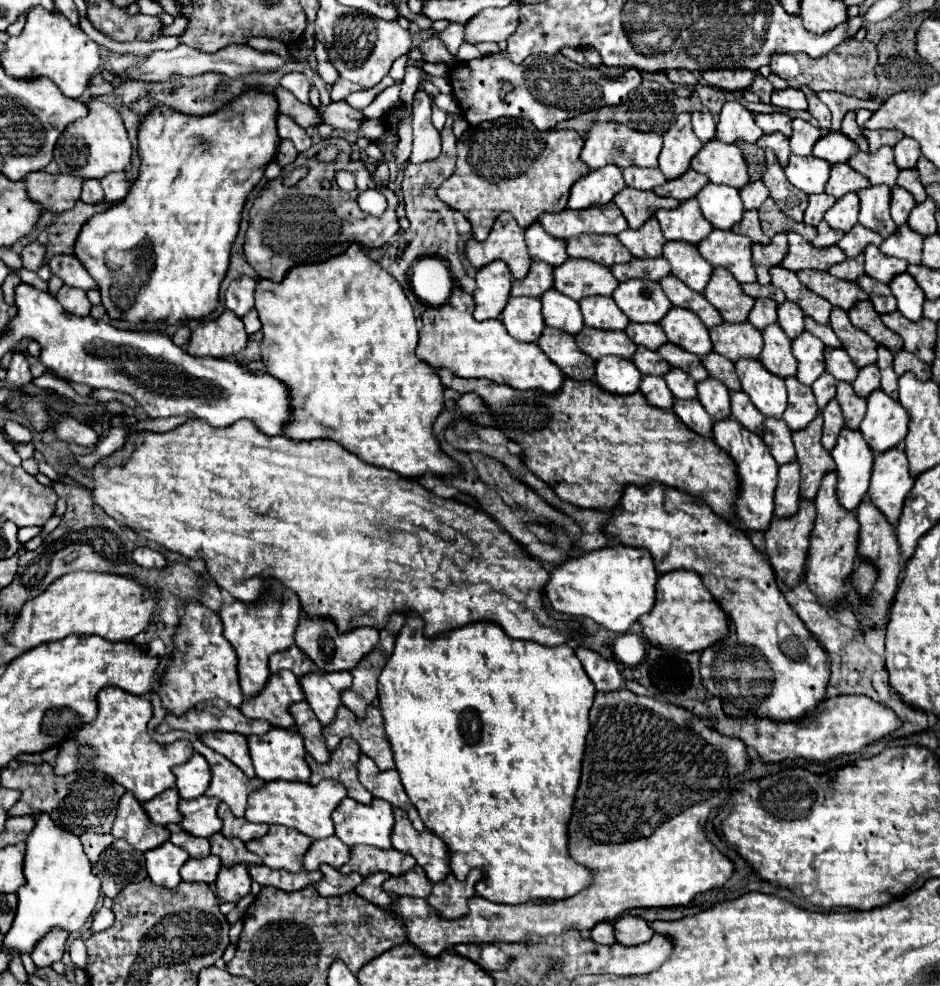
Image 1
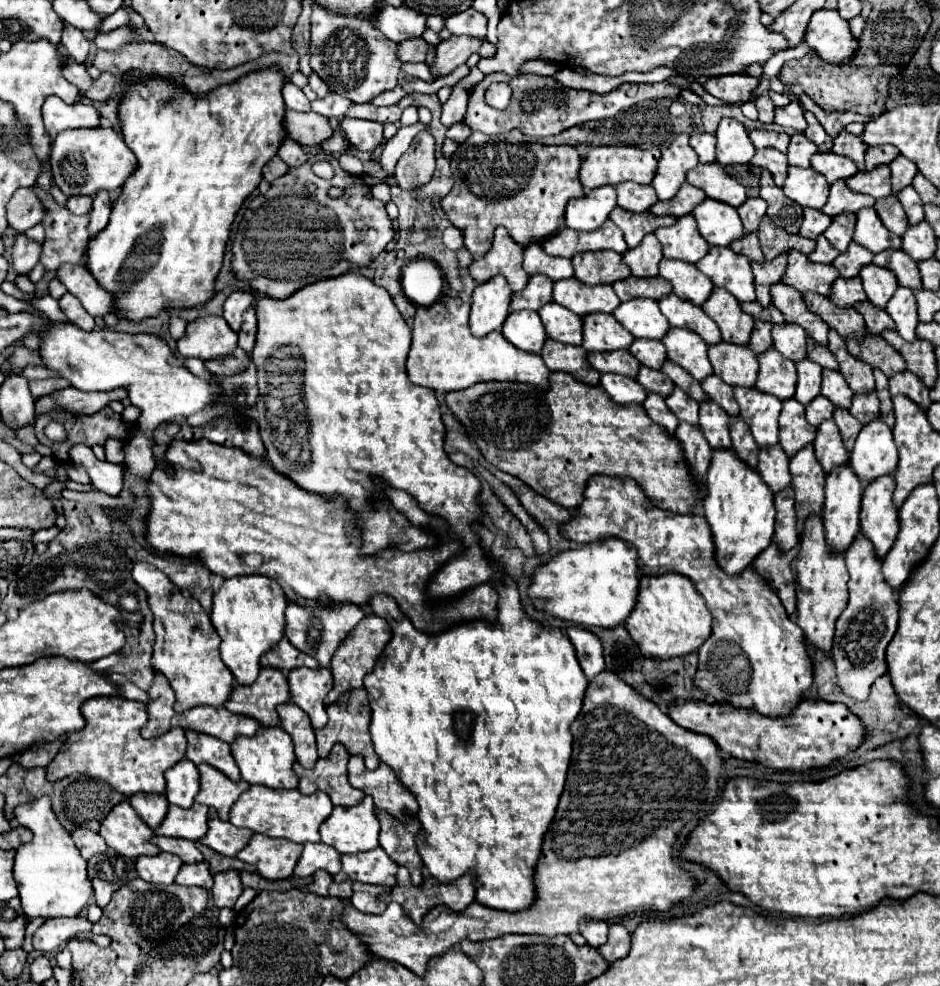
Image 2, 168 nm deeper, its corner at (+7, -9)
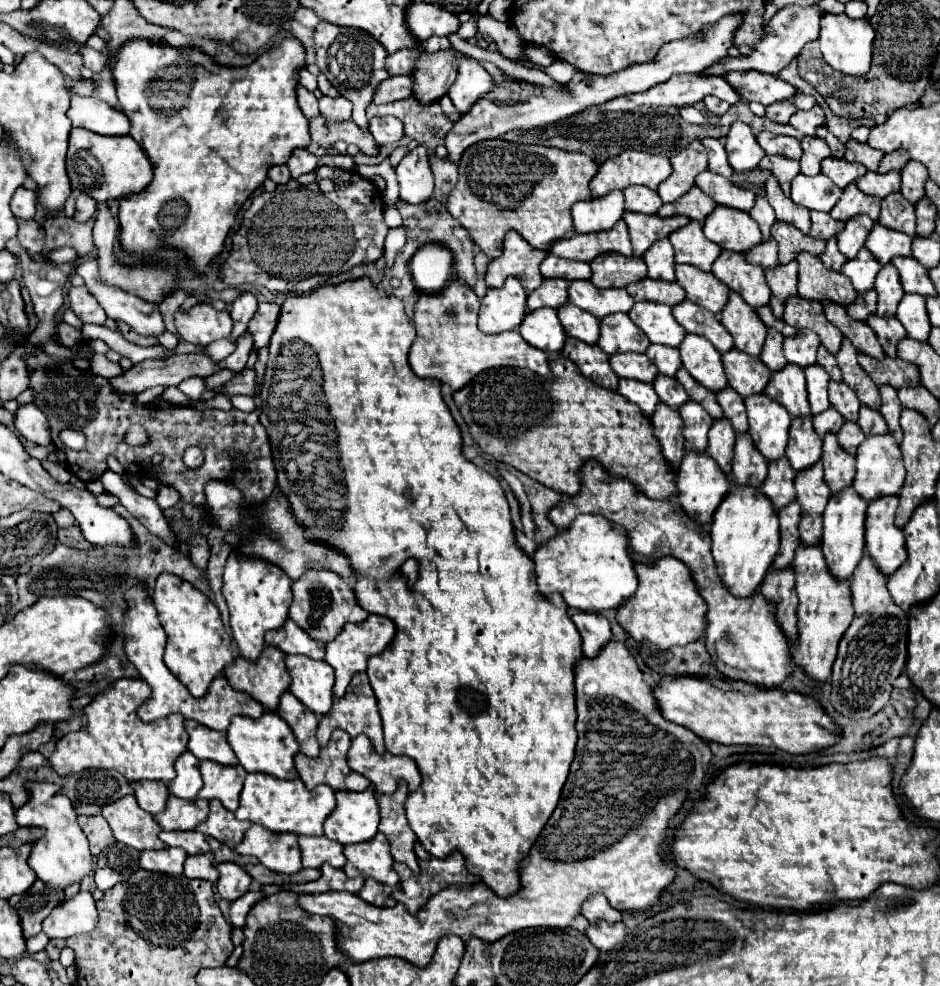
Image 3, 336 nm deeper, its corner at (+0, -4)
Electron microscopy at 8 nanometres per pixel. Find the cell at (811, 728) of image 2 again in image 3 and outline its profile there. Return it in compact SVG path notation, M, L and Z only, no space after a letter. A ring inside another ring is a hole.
M664 679L660 685L654 687L654 697L660 705L664 719L690 729L706 743L776 747L790 755L808 755L812 751L824 751L842 739L840 725L826 713L826 709L814 697L802 693L788 693L784 689L764 691L762 687L754 687L748 683L732 683L732 681Z

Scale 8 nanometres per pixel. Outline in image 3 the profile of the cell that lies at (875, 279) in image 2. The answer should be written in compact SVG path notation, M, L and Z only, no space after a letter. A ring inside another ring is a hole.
M890 263L884 265L876 275L874 287L878 291L878 315L894 315L900 299L904 297L896 267L892 267Z

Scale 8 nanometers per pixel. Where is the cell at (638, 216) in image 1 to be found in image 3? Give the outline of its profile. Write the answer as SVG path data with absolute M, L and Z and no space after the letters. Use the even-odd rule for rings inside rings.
M626 211L622 215L630 229L630 239L634 247L634 255L644 255L644 251L656 241L668 237L678 227L684 227L690 219L684 215L672 215L672 217L660 217L660 215L644 215L644 213L632 213Z

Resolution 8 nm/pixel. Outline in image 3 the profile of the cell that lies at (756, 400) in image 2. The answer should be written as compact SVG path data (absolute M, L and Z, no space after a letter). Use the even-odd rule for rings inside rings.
M756 393L744 399L748 419L750 419L750 435L758 447L758 451L768 459L784 457L784 449L788 443L788 427L792 415L784 405L768 399L764 393Z

